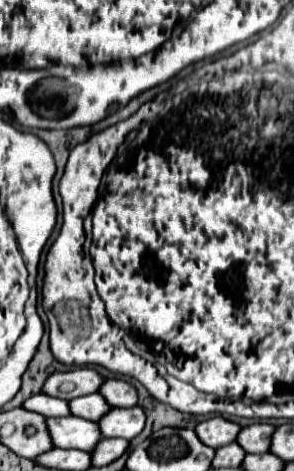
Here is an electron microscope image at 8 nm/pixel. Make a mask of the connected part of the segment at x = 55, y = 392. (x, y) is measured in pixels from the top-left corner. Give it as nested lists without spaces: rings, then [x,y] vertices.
[[[80,367],[80,369],[70,369],[64,373],[52,373],[46,379],[42,393],[70,401],[74,397],[96,393],[98,387],[102,385],[102,381],[104,379],[94,369]]]

